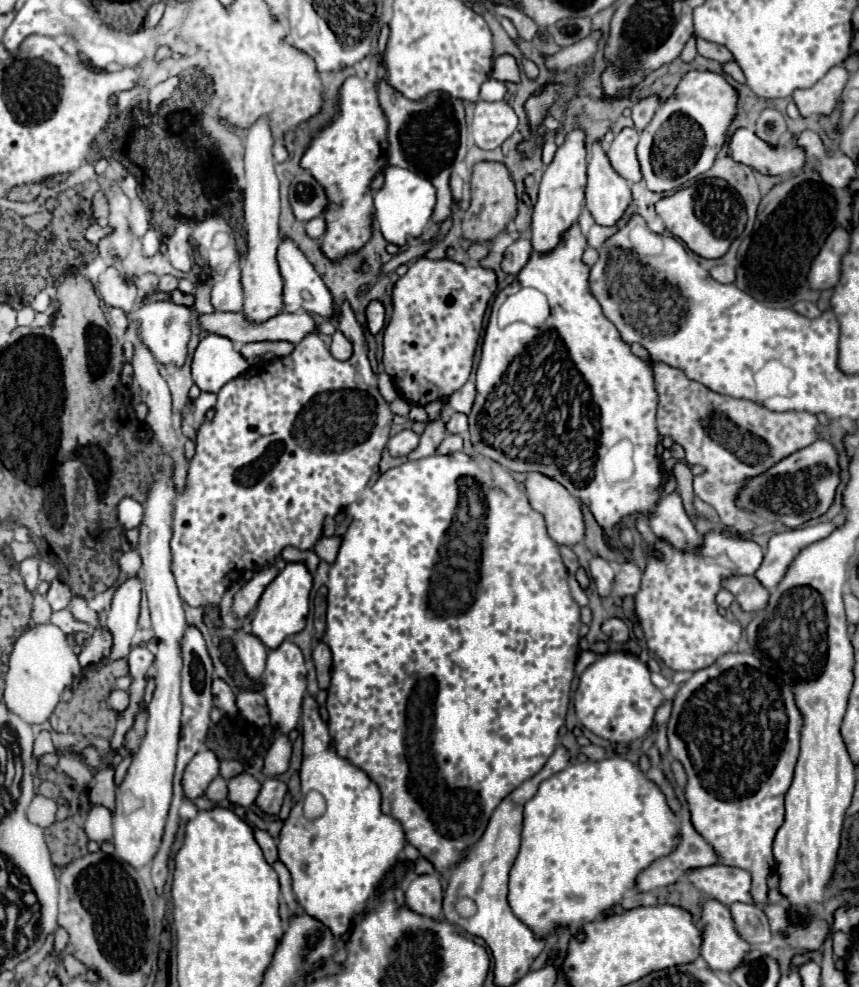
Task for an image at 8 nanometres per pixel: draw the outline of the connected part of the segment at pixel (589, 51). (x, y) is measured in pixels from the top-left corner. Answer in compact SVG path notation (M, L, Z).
M594 30L584 40L572 44L570 48L564 48L564 54L558 54L558 56L550 58L548 60L548 66L550 68L556 68L556 70L568 70L572 66L582 64L584 60L588 60L588 58L592 58L596 54L600 38L602 38L602 30Z

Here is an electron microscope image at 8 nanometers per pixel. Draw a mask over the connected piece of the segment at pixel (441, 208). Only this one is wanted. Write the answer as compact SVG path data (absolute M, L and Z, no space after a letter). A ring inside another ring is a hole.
M386 82L378 88L380 106L388 118L388 162L410 172L416 172L428 178L438 190L438 202L434 208L434 222L444 222L452 210L452 192L450 192L450 174L454 170L456 160L460 162L466 156L466 114L464 104L444 92L434 92L422 102L412 102L404 98L400 92L390 88Z

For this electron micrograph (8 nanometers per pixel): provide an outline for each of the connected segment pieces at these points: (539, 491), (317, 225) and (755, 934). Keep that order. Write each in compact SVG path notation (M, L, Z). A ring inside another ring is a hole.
M530 472L528 478L526 478L526 492L528 492L528 498L530 498L530 506L536 512L544 514L544 520L546 520L546 526L548 526L548 534L550 534L550 538L556 544L574 546L574 544L584 540L584 518L582 518L580 502L574 496L570 496L570 492L564 486L560 486L552 478L546 478L542 474Z
M316 216L310 222L306 222L306 234L310 238L320 238L324 234L324 218L322 216Z
M736 902L730 906L730 912L732 912L738 934L746 942L750 942L752 946L762 944L762 942L770 942L772 934L770 934L768 918L764 916L764 912L758 906Z

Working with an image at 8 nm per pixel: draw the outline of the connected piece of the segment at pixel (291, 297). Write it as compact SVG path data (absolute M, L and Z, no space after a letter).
M282 238L280 240L276 258L278 258L278 266L280 266L280 276L284 280L284 292L282 292L284 310L286 312L296 312L298 308L304 308L310 314L318 314L322 318L332 318L332 320L338 322L340 320L340 310L334 308L334 298L332 298L330 290L326 288L326 284L322 282L322 278L318 276L314 266L308 262L304 252L298 248L298 244L292 238Z

